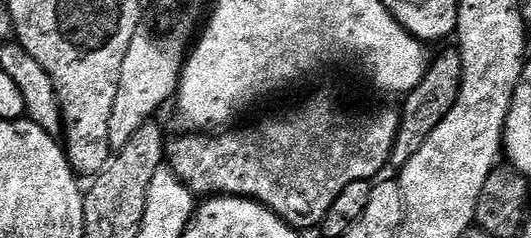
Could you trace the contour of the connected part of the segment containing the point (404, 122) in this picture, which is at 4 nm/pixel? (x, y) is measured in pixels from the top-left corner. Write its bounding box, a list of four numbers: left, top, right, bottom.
[389,49,462,169]

